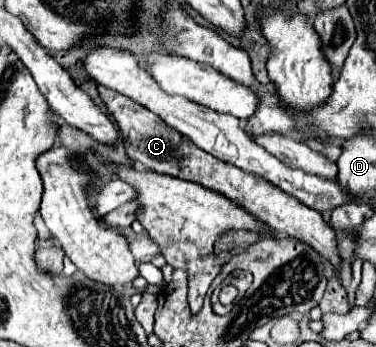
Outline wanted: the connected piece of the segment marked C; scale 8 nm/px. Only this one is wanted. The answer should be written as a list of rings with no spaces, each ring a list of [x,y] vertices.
[[[97,85],[97,91],[99,91],[109,115],[117,123],[117,127],[123,135],[125,151],[133,161],[145,165],[151,171],[157,171],[163,175],[173,175],[173,177],[179,177],[185,181],[193,181],[193,183],[199,183],[211,191],[225,195],[227,199],[231,199],[233,203],[237,203],[245,211],[249,211],[259,223],[267,225],[275,233],[291,235],[293,239],[309,243],[315,251],[319,251],[325,259],[329,259],[335,265],[335,269],[339,267],[335,233],[329,227],[329,223],[321,217],[319,211],[309,209],[307,205],[299,203],[291,195],[279,191],[279,187],[275,187],[267,181],[257,181],[255,175],[239,171],[237,167],[231,167],[231,165],[223,163],[221,159],[207,155],[207,151],[195,147],[195,143],[191,143],[191,139],[187,139],[185,135],[179,135],[179,131],[175,131],[173,127],[163,123],[161,117],[157,117],[155,113],[147,111],[145,107],[133,103],[129,97],[119,95],[115,91],[109,91],[103,85]]]

